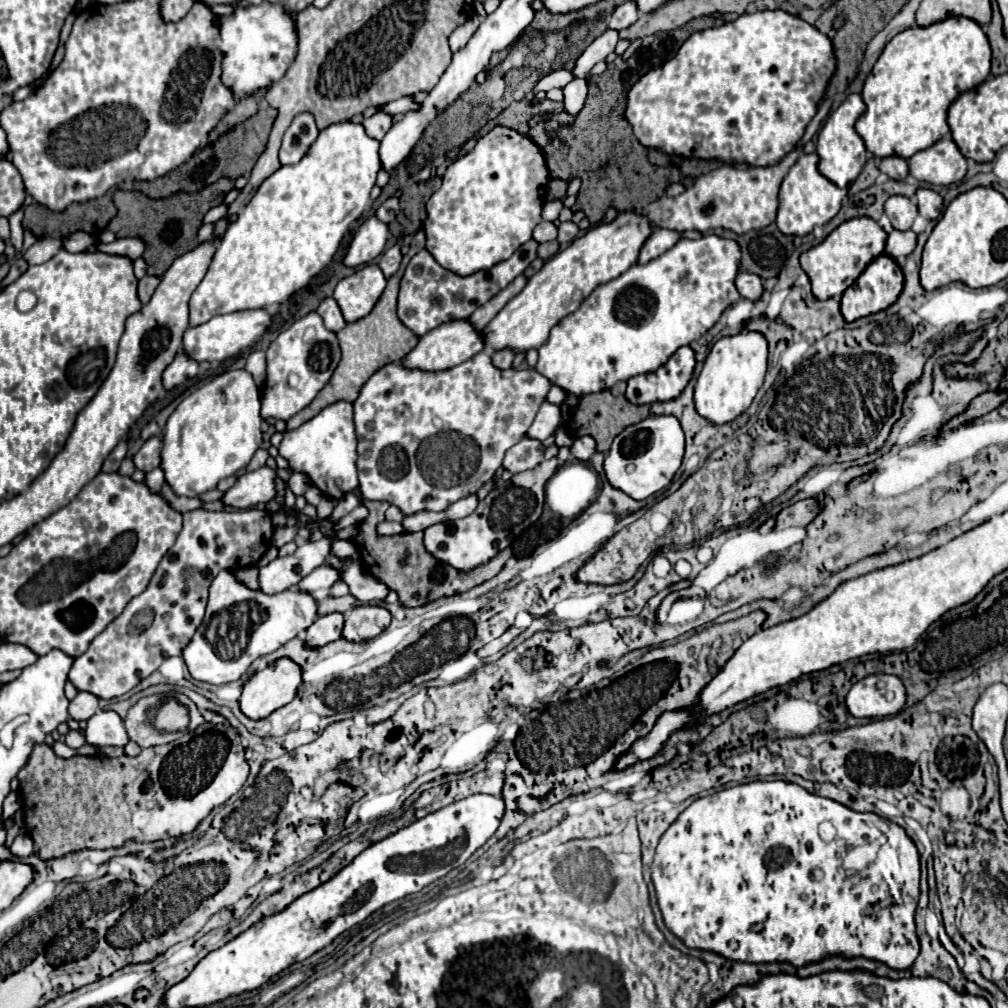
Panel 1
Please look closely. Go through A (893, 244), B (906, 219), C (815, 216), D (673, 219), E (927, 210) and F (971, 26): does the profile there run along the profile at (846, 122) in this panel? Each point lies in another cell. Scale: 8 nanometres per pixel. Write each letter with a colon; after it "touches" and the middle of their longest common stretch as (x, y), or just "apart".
A: apart
B: apart
C: touches (823, 175)
D: touches (823, 121)
E: apart
F: touches (857, 130)

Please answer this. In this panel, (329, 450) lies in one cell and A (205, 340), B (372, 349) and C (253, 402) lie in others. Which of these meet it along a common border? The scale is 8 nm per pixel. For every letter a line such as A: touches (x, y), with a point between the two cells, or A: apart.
A: apart
B: touches (319, 412)
C: apart

